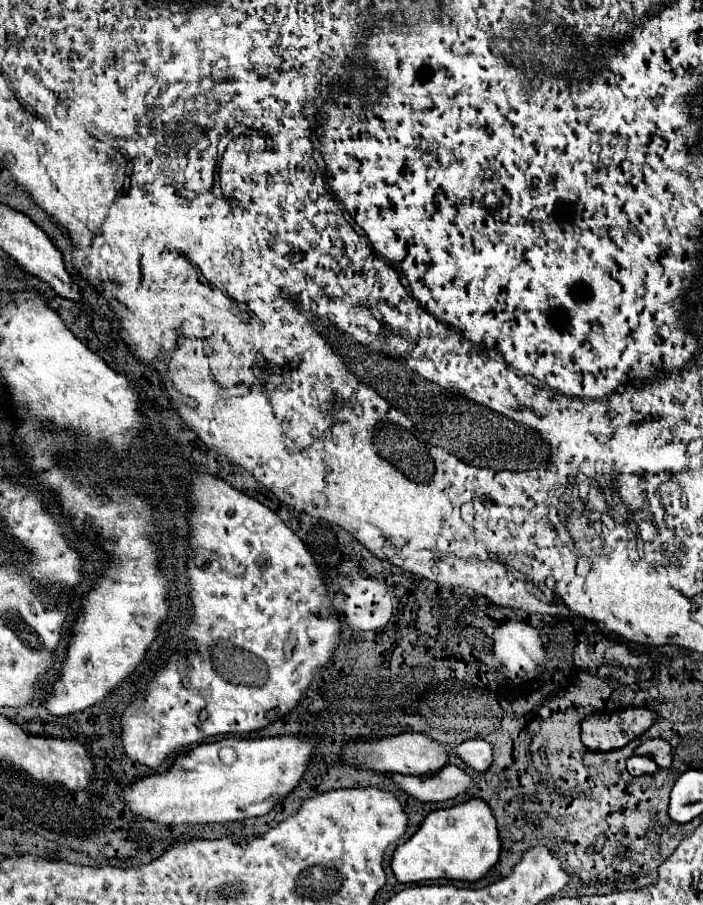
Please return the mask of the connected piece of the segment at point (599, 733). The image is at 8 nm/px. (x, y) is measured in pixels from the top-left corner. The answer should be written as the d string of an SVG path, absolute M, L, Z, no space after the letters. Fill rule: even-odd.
M622 708L616 712L590 714L580 724L580 736L588 750L608 752L622 748L646 732L656 714L648 708Z

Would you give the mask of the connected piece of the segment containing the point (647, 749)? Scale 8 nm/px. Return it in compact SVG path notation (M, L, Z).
M648 738L648 740L644 740L634 750L634 754L652 758L660 768L670 768L670 764L672 764L672 746L666 740L662 740L662 738Z

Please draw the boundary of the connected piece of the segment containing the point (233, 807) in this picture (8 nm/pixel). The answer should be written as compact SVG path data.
M296 736L222 738L182 754L162 774L148 774L120 792L124 806L140 818L178 824L216 824L268 814L302 780L314 744Z

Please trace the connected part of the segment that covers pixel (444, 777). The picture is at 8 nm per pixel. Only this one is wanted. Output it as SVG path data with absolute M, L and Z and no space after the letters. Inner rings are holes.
M446 764L436 776L400 776L386 774L394 784L400 786L404 794L420 802L444 802L456 798L472 786L470 776L454 764Z

